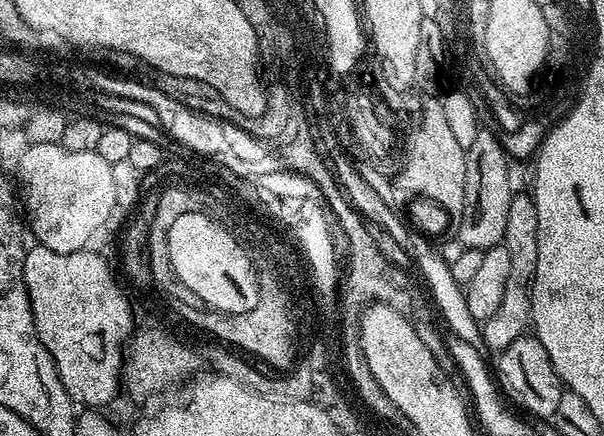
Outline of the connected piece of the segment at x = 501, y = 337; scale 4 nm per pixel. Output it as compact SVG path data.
M514 192L511 211L507 211L507 231L503 242L507 255L511 255L511 272L507 278L507 291L503 291L503 303L499 311L480 326L485 349L500 351L511 347L515 339L526 336L533 320L533 284L539 267L539 215L528 192Z

